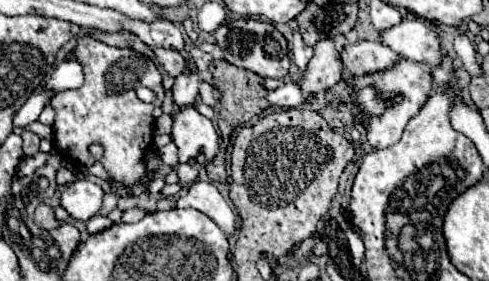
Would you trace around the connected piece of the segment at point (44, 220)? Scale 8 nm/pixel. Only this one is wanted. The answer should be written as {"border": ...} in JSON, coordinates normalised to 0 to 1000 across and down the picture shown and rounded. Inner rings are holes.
{"border":[[[82,730],[82,737],[74,744],[70,786],[74,786],[74,801],[78,801],[82,815],[90,815],[90,822],[106,822],[106,815],[115,815],[115,808],[123,801],[123,794],[110,779],[106,737],[98,737],[98,730]]]}

